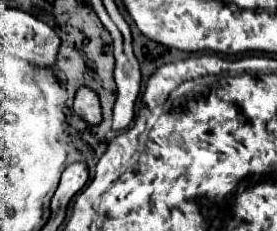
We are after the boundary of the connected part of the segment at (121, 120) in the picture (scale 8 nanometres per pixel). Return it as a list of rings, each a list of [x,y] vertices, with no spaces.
[[[121,27],[123,35],[123,51],[115,51],[115,105],[113,105],[113,131],[123,131],[129,127],[133,121],[133,109],[135,109],[135,99],[141,89],[141,71],[139,63],[133,55],[131,49],[131,33],[129,29]]]

